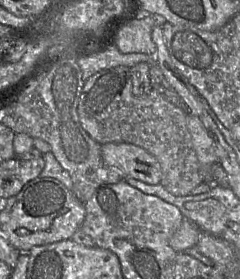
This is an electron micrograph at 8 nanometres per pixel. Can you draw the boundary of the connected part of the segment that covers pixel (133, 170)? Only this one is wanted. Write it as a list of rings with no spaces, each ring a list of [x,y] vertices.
[[[126,142],[101,144],[105,165],[115,168],[123,177],[132,177],[150,185],[159,184],[162,171],[158,160],[142,147]]]

